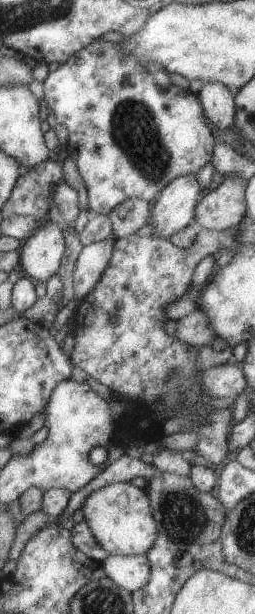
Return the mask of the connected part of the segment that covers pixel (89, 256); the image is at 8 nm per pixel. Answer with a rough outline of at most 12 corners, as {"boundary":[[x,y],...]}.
{"boundary":[[113,236],[81,247],[72,274],[75,298],[96,286]]}

